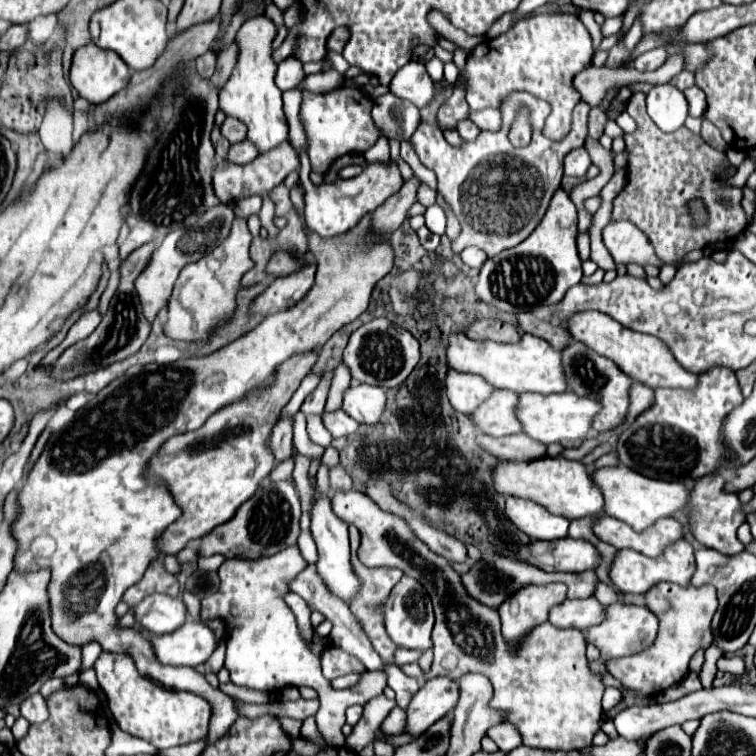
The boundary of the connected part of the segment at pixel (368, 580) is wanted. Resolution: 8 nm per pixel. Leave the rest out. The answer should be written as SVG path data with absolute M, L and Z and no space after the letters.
M350 527L352 567L356 567L356 575L360 575L360 579L362 579L362 591L360 591L356 603L352 603L350 609L352 609L352 613L360 619L360 623L364 625L366 635L370 637L370 641L372 641L374 649L378 651L378 655L382 655L384 663L392 663L392 655L394 655L394 651L396 651L396 645L392 643L392 639L388 639L388 635L386 635L386 631L384 631L384 613L382 613L382 609L384 609L384 603L386 603L392 587L400 581L400 577L402 577L404 573L402 573L400 569L394 569L394 567L374 567L374 569L370 569L370 567L362 565L360 559L358 559L358 545L360 545L360 533L356 531L356 527Z

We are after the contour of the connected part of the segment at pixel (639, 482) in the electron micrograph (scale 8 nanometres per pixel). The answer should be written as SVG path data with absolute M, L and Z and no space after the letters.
M624 465L596 469L594 479L604 493L604 513L628 523L636 531L644 531L644 529L652 527L658 519L672 517L674 513L678 513L690 505L692 487L688 487L686 483L650 479Z

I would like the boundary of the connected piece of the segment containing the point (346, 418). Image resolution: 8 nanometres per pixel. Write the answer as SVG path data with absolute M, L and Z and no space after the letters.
M338 409L334 413L324 413L322 421L324 421L324 427L332 433L332 437L342 437L342 435L348 435L348 433L356 433L358 427L360 427L360 423L354 421L344 409Z

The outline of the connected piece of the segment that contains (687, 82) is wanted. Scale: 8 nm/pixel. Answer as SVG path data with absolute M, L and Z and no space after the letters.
M682 71L682 73L678 73L676 77L672 77L670 83L672 83L674 87L678 87L680 91L684 91L684 89L688 89L688 87L694 85L694 75L688 73L688 71Z

